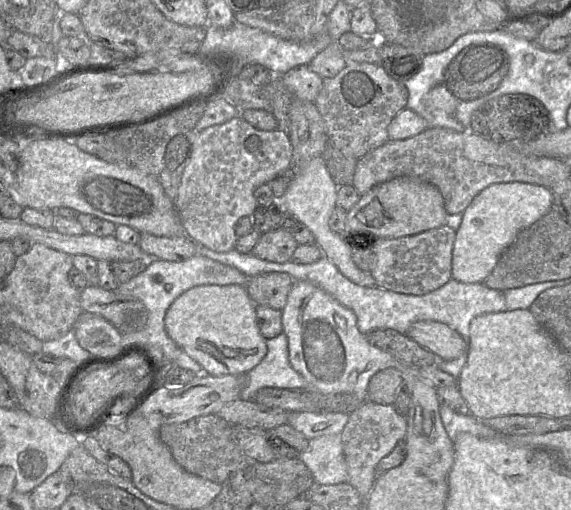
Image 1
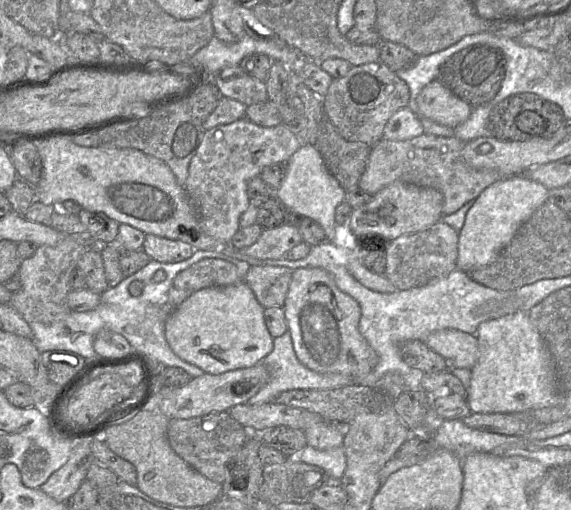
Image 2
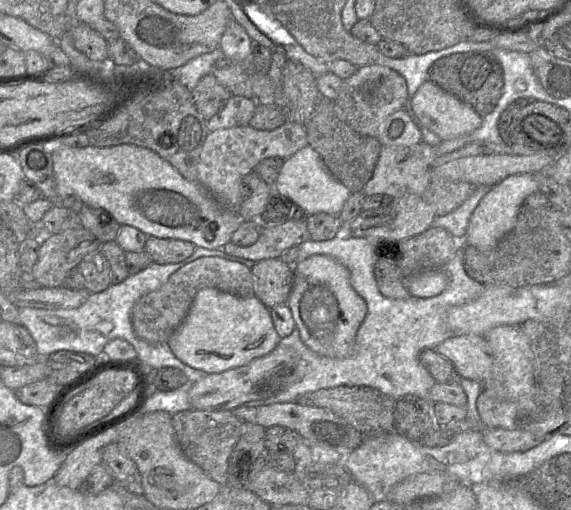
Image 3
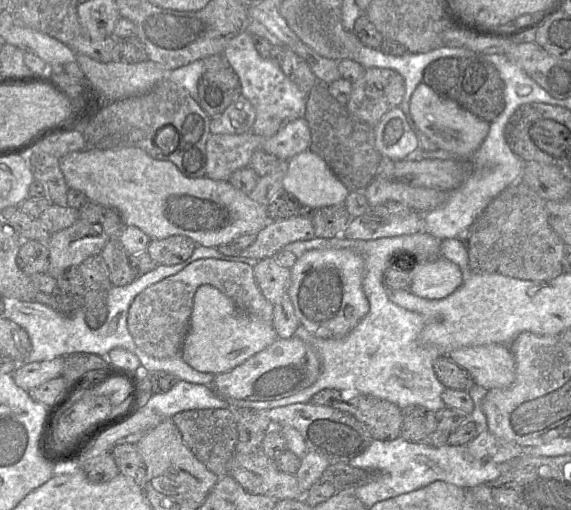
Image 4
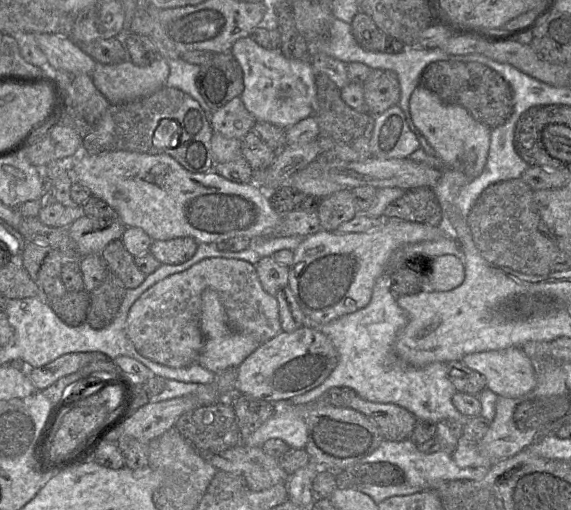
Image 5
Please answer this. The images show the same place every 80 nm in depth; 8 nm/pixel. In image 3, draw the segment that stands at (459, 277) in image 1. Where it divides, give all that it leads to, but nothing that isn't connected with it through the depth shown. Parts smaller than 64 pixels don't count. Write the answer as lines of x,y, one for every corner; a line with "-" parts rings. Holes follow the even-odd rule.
533,173
513,174
492,185
473,211
462,243
481,251
495,247
513,227
524,199
537,191
538,179

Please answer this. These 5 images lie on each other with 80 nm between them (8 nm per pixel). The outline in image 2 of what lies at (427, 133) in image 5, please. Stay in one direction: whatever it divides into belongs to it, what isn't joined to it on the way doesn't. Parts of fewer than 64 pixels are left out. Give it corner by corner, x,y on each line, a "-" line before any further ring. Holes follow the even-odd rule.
437,80
431,81
421,90
416,102
425,117
452,128
466,121
472,112
469,104

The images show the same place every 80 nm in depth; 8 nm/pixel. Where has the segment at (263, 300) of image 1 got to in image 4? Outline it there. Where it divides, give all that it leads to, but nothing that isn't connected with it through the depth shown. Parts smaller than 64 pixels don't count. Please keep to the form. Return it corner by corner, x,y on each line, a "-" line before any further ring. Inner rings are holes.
264,258
253,267
257,285
272,304
288,294
291,284
291,269
281,266
275,258

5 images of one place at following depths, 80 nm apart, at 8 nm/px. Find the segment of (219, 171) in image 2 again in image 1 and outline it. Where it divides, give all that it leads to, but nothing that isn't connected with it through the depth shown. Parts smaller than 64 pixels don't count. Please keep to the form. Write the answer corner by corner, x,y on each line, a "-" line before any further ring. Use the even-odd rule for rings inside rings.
235,117
223,124
208,127
198,133
194,148
181,178
175,208
188,235
196,244
201,244
216,252
235,249
237,236
235,225
245,216
252,216
258,203
254,190
266,184
279,174
293,168
293,148
288,135
275,129
262,131
256,129
241,117

